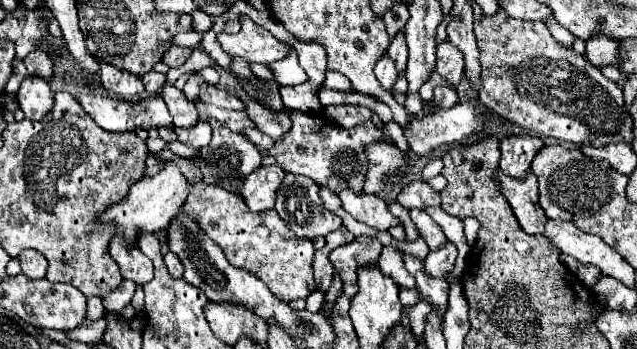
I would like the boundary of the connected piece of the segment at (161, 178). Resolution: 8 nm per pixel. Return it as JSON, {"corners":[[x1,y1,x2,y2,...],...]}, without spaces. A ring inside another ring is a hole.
{"corners":[[167,161,163,163,161,171,155,177,143,177,141,181,137,181,131,189,125,201,111,205,103,215,103,223,117,223,117,235,123,235,127,243,135,243,135,237,139,231,149,231,149,233,157,233,161,229,165,229,171,219,177,217,185,197,189,195,189,187,193,183,187,181,187,177,181,173,181,169,173,163]]}

